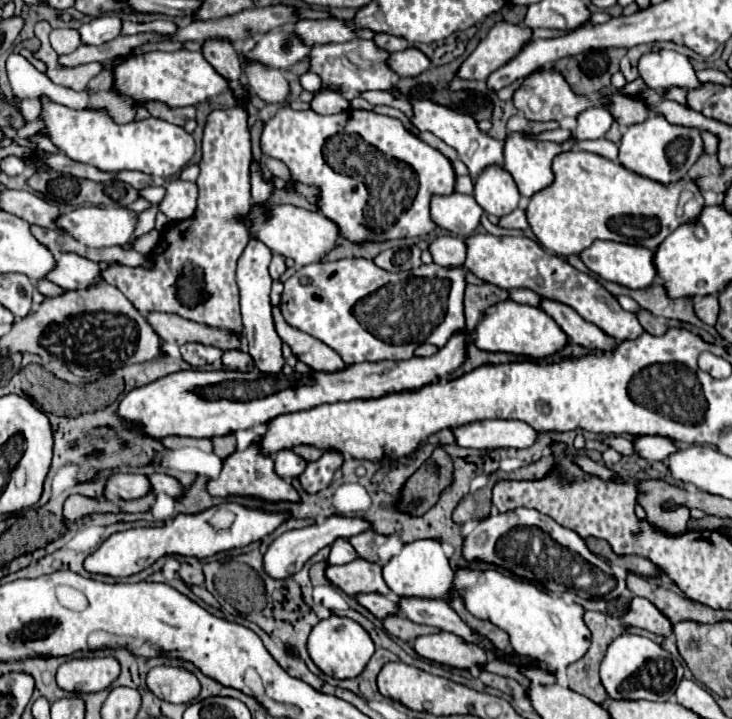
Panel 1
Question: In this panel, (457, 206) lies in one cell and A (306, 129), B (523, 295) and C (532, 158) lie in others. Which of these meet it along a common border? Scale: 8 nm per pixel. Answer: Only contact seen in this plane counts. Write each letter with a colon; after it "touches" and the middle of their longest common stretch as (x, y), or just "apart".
A: touches (429, 207)
B: apart
C: apart

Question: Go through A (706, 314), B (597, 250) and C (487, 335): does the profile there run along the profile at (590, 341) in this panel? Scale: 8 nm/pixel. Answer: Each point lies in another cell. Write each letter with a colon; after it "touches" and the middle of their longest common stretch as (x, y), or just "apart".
A: apart
B: apart
C: touches (556, 322)

